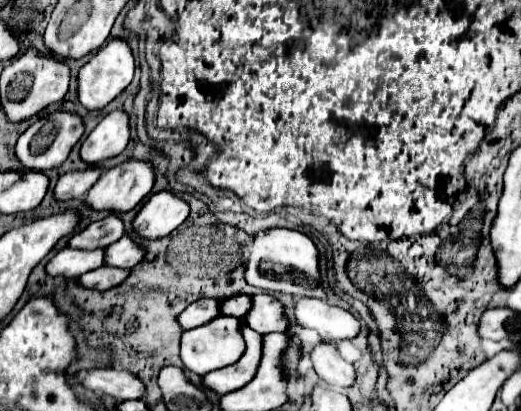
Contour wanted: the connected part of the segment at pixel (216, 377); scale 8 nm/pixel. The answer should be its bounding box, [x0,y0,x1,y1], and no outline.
[202,321,262,395]

